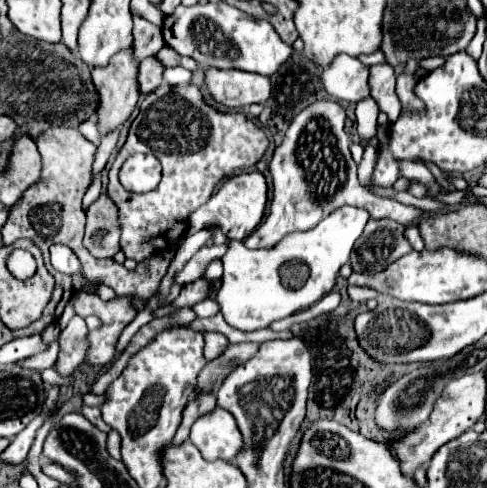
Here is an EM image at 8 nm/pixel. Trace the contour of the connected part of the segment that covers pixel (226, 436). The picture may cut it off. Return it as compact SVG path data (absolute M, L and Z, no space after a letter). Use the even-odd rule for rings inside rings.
M215 408L211 414L197 418L191 428L191 442L199 448L205 460L233 462L243 450L241 430L235 418L223 408Z

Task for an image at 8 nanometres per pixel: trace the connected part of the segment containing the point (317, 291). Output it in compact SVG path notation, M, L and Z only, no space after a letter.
M341 206L339 210L329 214L325 220L321 220L315 228L305 230L305 232L291 232L269 250L249 250L243 246L241 240L231 240L231 238L225 238L223 232L215 232L213 242L227 244L223 286L217 294L217 302L221 306L225 320L239 330L251 332L251 330L267 328L271 322L291 316L291 314L305 310L305 308L313 306L315 302L319 302L335 286L339 268L349 260L353 244L363 234L363 228L369 222L369 218L371 218L371 214L365 208Z

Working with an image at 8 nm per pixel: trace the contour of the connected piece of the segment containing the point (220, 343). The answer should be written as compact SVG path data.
M205 332L203 338L205 338L205 358L207 360L217 358L229 344L229 340L219 332Z

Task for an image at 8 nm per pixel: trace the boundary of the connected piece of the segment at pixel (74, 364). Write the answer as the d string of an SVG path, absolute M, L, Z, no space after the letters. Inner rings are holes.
M75 316L67 328L59 334L59 356L55 362L55 370L69 378L75 374L77 368L81 368L85 352L87 350L87 326L81 316Z

